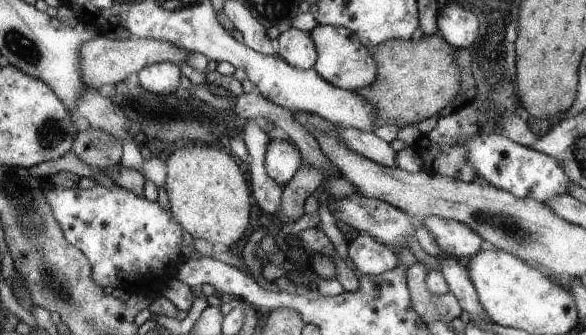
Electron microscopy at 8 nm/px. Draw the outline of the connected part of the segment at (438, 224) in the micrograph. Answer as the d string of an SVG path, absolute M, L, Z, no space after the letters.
M439 216L421 217L423 227L435 235L437 245L447 251L447 255L457 257L462 262L470 260L486 247L482 237L463 222Z

